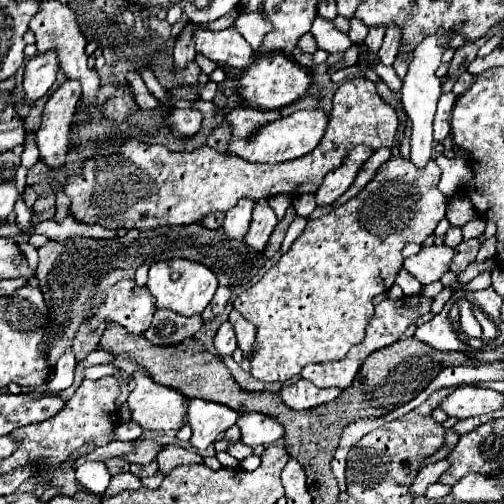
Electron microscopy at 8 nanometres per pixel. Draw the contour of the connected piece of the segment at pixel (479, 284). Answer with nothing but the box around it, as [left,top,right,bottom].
[465,272,491,291]

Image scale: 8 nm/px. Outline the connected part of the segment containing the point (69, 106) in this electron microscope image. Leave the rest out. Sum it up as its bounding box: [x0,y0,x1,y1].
[36,80,80,168]

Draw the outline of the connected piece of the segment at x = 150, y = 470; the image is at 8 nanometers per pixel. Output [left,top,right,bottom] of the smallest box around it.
[130,460,158,480]

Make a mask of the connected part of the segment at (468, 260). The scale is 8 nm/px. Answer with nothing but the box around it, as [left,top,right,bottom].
[452,238,480,274]

